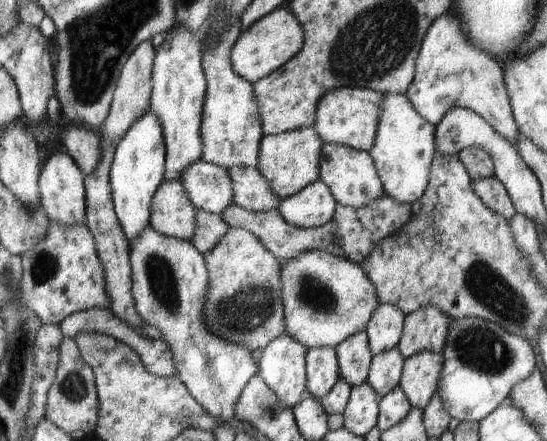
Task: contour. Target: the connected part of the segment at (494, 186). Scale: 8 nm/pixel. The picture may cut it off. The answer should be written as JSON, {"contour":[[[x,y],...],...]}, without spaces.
{"contour":[[[494,177],[476,179],[471,182],[476,196],[501,217],[510,219],[514,216],[515,206],[505,186]]]}

